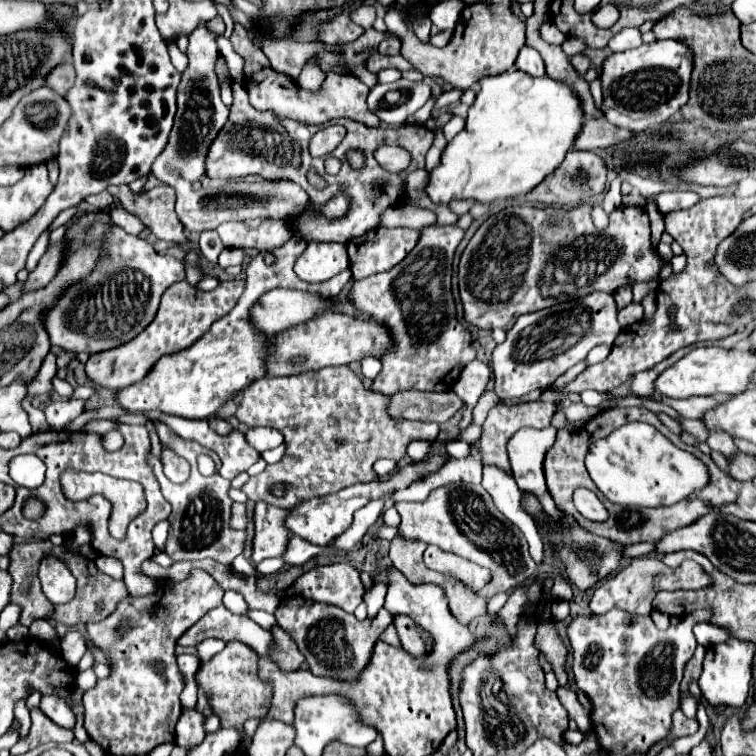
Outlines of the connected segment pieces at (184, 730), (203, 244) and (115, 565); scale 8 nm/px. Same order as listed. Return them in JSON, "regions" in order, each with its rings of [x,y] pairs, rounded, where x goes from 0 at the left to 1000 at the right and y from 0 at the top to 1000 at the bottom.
{"regions":[[[[243,938],[231,962],[231,983],[234,985],[265,985],[270,978],[270,948],[259,938]]],[[[270,306],[265,311],[265,335],[278,348],[288,345],[288,337],[291,337],[294,329],[296,329],[296,324],[294,324],[294,319],[291,319],[291,313],[288,313],[286,306]]],[[[132,734],[132,737],[127,739],[127,747],[130,747],[132,755],[138,755],[140,761],[146,761],[146,763],[151,763],[151,766],[161,766],[161,745],[159,745],[156,739]]]]}

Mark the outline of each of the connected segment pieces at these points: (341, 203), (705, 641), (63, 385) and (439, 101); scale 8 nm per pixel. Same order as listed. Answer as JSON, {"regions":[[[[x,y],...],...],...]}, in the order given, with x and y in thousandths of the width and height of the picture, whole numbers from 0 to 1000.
{"regions":[[[[447,258],[447,261],[442,261],[442,263],[437,263],[431,271],[426,271],[426,274],[421,274],[421,279],[429,284],[429,287],[450,287],[450,284],[455,284],[458,279],[460,279],[460,261],[455,261],[455,258]]],[[[923,824],[918,829],[918,840],[921,840],[921,848],[929,856],[942,856],[942,853],[955,851],[958,845],[963,845],[963,837],[955,829],[947,829],[942,824]]],[[[77,497],[69,500],[70,516],[79,524],[94,528],[98,513],[87,504],[79,501]]],[[[598,116],[594,120],[589,120],[577,131],[573,146],[585,143],[601,135],[606,135],[612,122],[614,122],[612,119],[604,116]]]]}

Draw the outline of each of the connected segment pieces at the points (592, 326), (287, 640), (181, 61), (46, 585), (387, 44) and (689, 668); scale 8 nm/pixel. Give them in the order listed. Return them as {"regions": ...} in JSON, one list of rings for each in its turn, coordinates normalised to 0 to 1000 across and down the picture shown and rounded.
{"regions":[[[[783,388],[775,390],[767,398],[757,398],[757,401],[741,401],[735,406],[725,406],[720,411],[706,411],[706,414],[696,414],[688,417],[685,425],[680,427],[680,433],[672,438],[669,451],[656,456],[651,464],[651,493],[656,501],[656,520],[661,528],[680,528],[680,525],[690,525],[698,522],[709,515],[720,515],[728,512],[741,496],[746,496],[754,485],[759,485],[765,478],[775,475],[778,464],[788,456],[810,456],[812,448],[820,440],[820,430],[815,422],[815,401],[810,390],[799,390],[799,388]]],[[[362,829],[360,837],[365,840],[365,872],[370,872],[370,882],[376,882],[376,888],[389,888],[397,882],[402,877],[402,866],[394,861],[386,843],[370,829]]],[[[225,60],[225,75],[228,75],[228,86],[230,86],[238,97],[243,97],[246,89],[249,89],[249,75],[246,75],[235,62],[228,62],[228,60]]],[[[71,734],[58,737],[58,745],[53,747],[53,771],[58,787],[71,800],[90,798],[101,784],[101,763],[90,747]]],[[[519,46],[509,50],[500,61],[500,69],[508,73],[528,71],[529,65],[530,65],[529,53],[525,49]]],[[[921,856],[921,861],[918,861],[915,872],[913,872],[910,877],[907,877],[905,894],[899,905],[899,921],[911,917],[910,906],[915,901],[915,898],[923,898],[923,896],[926,896],[926,888],[929,888],[929,872],[931,872],[931,864],[934,864],[934,858],[929,858],[929,856]]]]}

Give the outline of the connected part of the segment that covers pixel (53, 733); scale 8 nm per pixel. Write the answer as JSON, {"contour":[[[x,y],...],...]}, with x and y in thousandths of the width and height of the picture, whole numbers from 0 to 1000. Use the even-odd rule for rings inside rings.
{"contour":[[[50,938],[42,940],[42,962],[40,962],[40,972],[32,980],[24,980],[16,991],[13,999],[26,999],[34,996],[50,985],[58,983],[90,983],[98,978],[95,967],[85,967],[82,962],[74,962],[69,954],[61,951],[61,946]]]}

